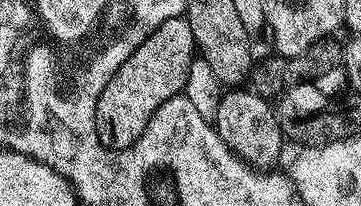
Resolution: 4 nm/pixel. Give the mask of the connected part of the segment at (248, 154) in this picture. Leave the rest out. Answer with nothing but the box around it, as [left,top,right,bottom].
[212,87,284,171]

